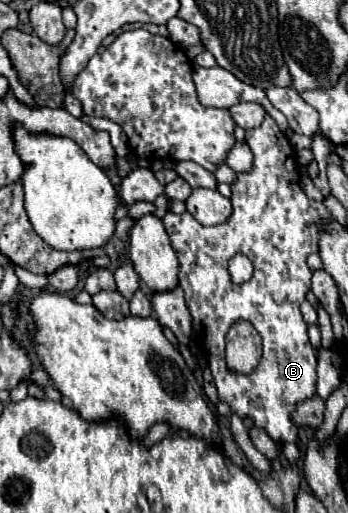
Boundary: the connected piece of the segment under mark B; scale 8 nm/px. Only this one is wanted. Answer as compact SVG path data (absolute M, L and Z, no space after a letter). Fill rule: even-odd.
M266 115L260 127L246 129L246 143L250 145L254 153L254 169L250 173L238 173L238 181L232 185L232 217L214 227L202 227L190 213L176 215L172 211L164 217L164 227L170 237L170 243L180 259L180 287L186 293L188 309L194 317L196 327L204 327L204 343L208 351L208 365L212 369L220 401L228 403L230 409L238 417L250 417L254 419L256 427L266 431L276 443L288 443L296 441L298 427L292 421L292 413L296 403L310 399L316 393L316 355L308 339L308 325L302 319L300 303L306 299L306 293L310 289L310 277L312 271L306 265L306 257L310 253L318 253L318 219L332 219L324 203L318 203L304 195L300 189L300 173L294 149L288 141L288 137L278 129L276 121ZM236 253L246 255L254 265L254 275L250 281L236 285L230 279L228 273L228 261ZM234 321L250 321L254 323L256 331L262 337L264 353L254 373L250 375L238 375L232 373L226 367L224 361L224 339L228 329Z

